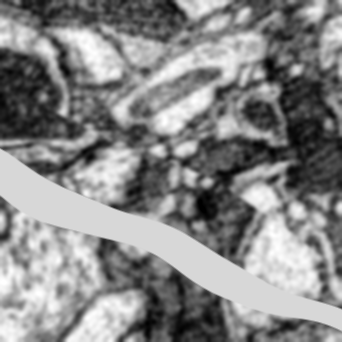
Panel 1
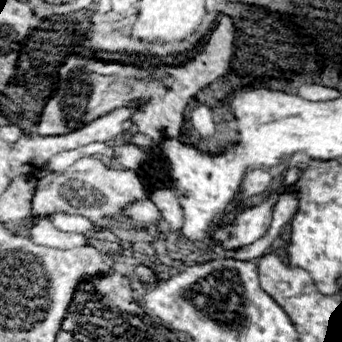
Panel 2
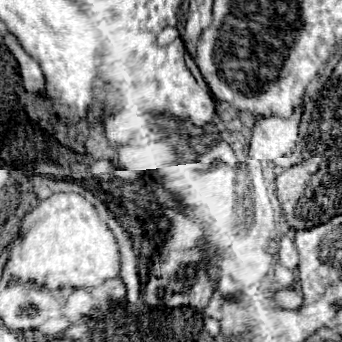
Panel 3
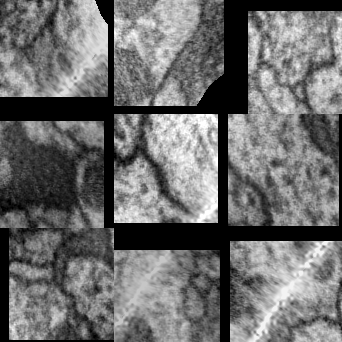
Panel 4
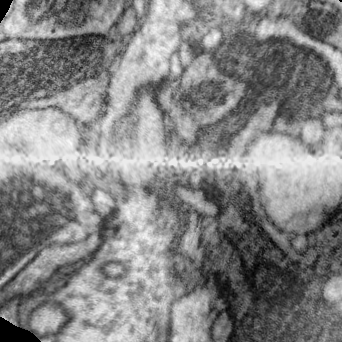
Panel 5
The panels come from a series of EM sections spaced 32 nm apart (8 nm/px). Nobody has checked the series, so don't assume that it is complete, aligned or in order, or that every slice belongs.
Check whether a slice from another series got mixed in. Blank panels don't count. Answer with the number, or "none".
4

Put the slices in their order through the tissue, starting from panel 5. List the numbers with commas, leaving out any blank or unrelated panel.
5, 1, 3, 2

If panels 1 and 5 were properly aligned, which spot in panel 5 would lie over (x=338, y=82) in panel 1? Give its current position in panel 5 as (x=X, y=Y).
(x=261, y=10)

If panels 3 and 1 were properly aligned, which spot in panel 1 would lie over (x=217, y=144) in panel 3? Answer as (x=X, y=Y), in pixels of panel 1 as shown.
(x=119, y=114)

